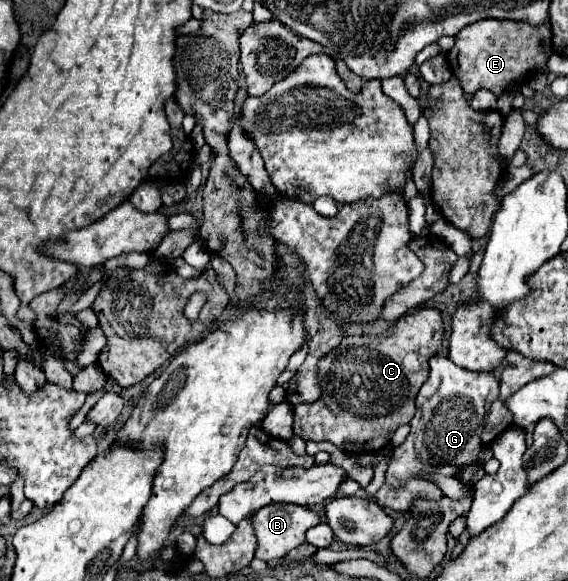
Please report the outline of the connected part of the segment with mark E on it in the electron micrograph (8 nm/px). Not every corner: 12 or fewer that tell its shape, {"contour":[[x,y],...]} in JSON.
{"contour":[[484,19],[446,53],[466,93],[544,71],[548,23]]}

